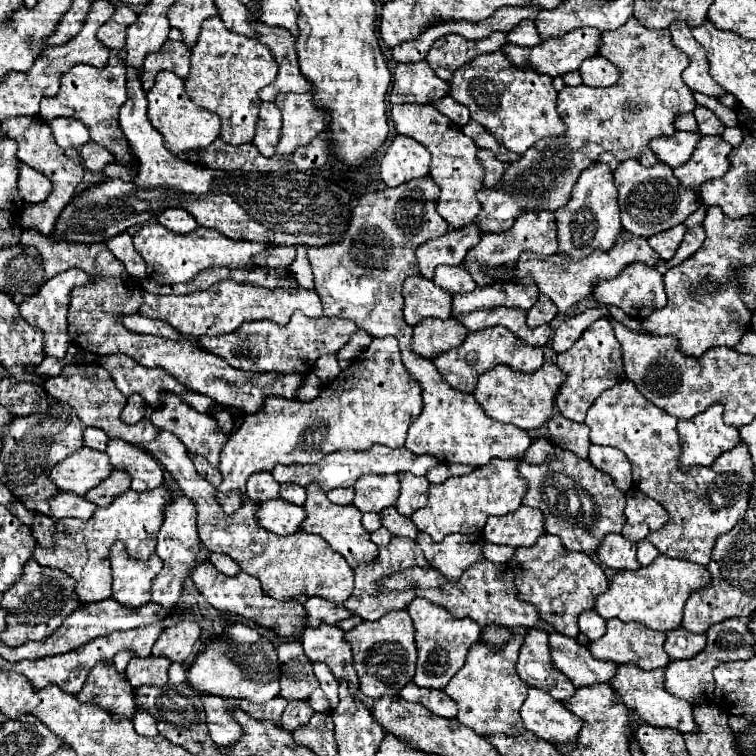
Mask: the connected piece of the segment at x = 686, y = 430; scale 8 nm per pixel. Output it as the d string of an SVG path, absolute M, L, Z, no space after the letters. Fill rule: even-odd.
M718 403L718 405L712 405L708 407L704 413L698 413L696 417L692 417L690 421L678 421L678 435L680 435L680 459L678 459L678 465L680 469L686 473L690 471L694 465L700 465L700 467L710 467L718 455L722 455L724 451L732 449L736 443L738 443L738 429L734 427L726 427L724 421L722 421L722 413L724 413L724 407Z

